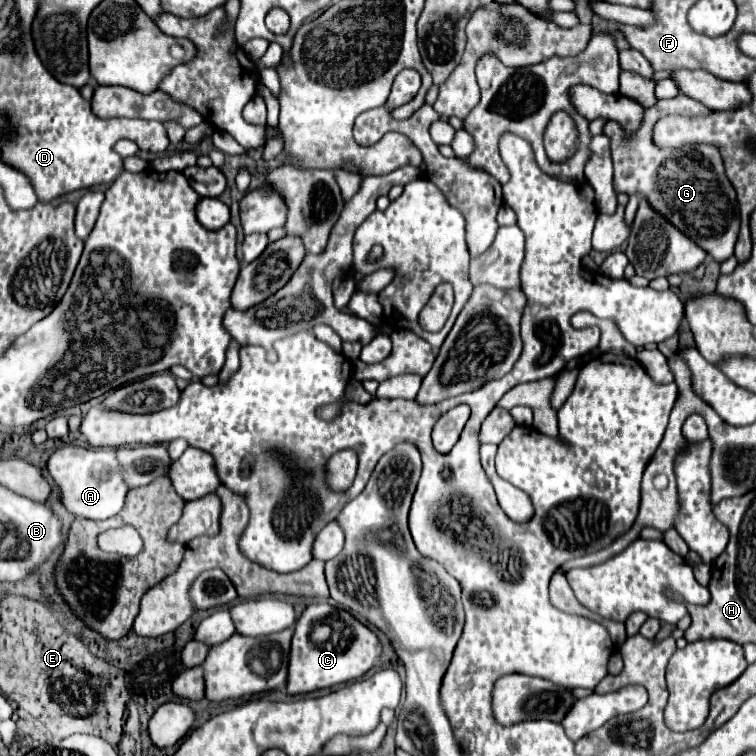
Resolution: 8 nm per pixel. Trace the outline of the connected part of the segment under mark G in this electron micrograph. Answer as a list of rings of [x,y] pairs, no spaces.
[[[674,96],[670,100],[658,100],[652,108],[644,112],[640,130],[624,140],[622,128],[618,122],[608,120],[602,128],[602,134],[610,138],[612,162],[614,162],[613,182],[617,193],[640,194],[648,200],[654,212],[662,212],[670,224],[680,228],[690,240],[706,250],[716,262],[724,262],[734,254],[734,244],[740,230],[740,210],[732,184],[724,174],[724,164],[718,148],[712,146],[684,146],[678,150],[658,148],[652,142],[652,126],[658,118],[668,114],[698,116],[708,114],[710,110],[688,98]]]

